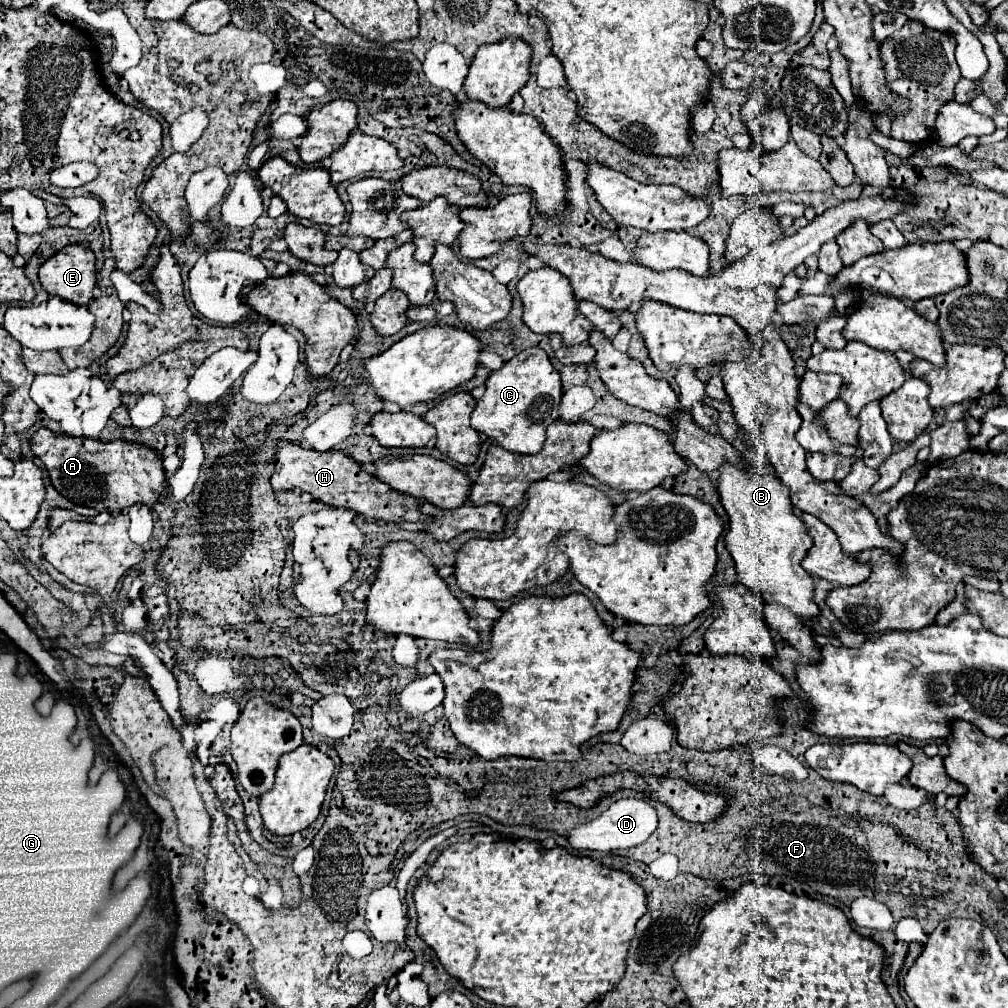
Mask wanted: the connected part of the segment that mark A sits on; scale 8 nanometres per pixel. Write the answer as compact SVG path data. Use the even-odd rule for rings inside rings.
M41 428L33 434L29 444L33 454L45 464L51 484L61 496L65 496L73 504L91 506L99 512L107 510L117 514L135 502L141 502L151 508L155 502L159 502L167 486L163 464L157 452L137 442L101 442L91 438L55 434L49 428Z

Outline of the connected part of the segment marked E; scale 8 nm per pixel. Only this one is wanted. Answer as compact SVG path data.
M67 246L39 268L39 282L49 296L87 304L95 290L95 256L85 246Z

